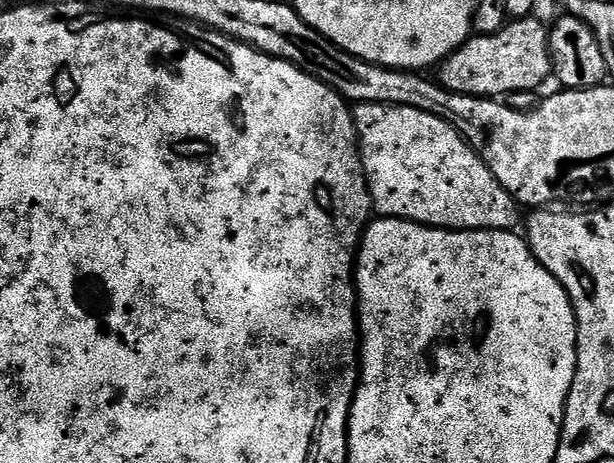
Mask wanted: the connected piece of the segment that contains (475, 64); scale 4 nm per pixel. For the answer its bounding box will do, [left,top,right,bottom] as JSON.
[439,17,553,100]

